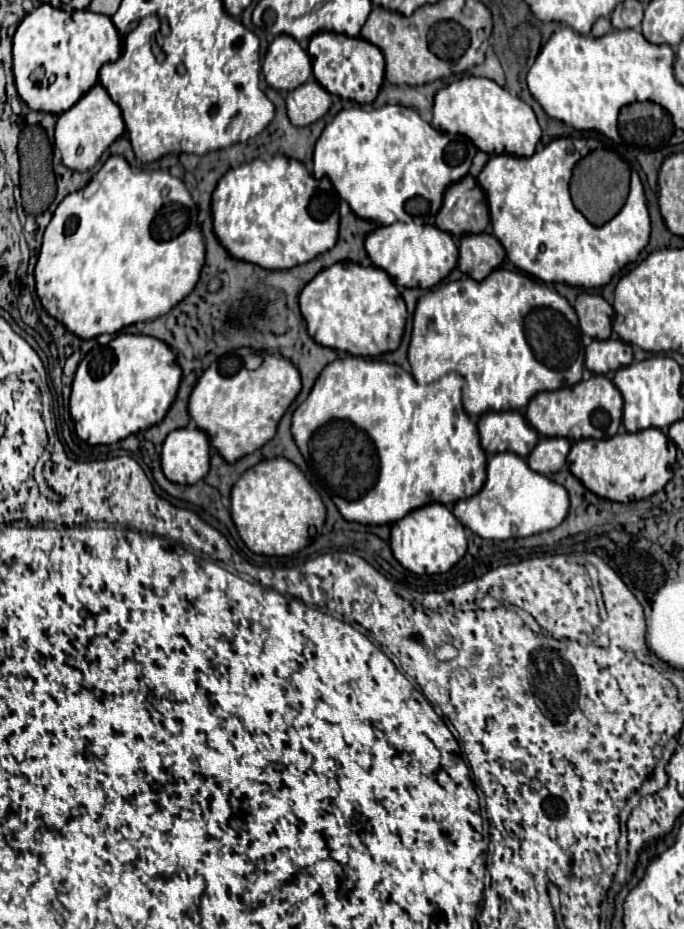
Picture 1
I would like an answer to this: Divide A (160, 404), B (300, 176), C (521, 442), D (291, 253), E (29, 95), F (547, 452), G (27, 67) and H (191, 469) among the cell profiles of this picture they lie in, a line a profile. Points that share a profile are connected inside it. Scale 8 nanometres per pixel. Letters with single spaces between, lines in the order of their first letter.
A
B D
C
E G
F
H

